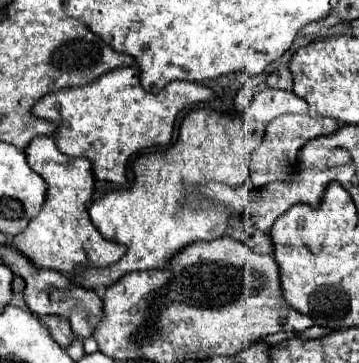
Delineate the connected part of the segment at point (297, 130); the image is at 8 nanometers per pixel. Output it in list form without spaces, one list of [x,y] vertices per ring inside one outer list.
[[[284,114],[284,116],[278,116],[276,120],[272,120],[266,126],[266,136],[264,136],[262,144],[252,152],[250,180],[254,182],[254,186],[264,186],[264,184],[270,184],[270,182],[276,182],[276,180],[286,180],[288,174],[290,174],[288,168],[296,162],[298,150],[308,140],[312,140],[314,136],[334,132],[336,128],[340,128],[340,124],[334,118],[308,116],[308,114]]]

